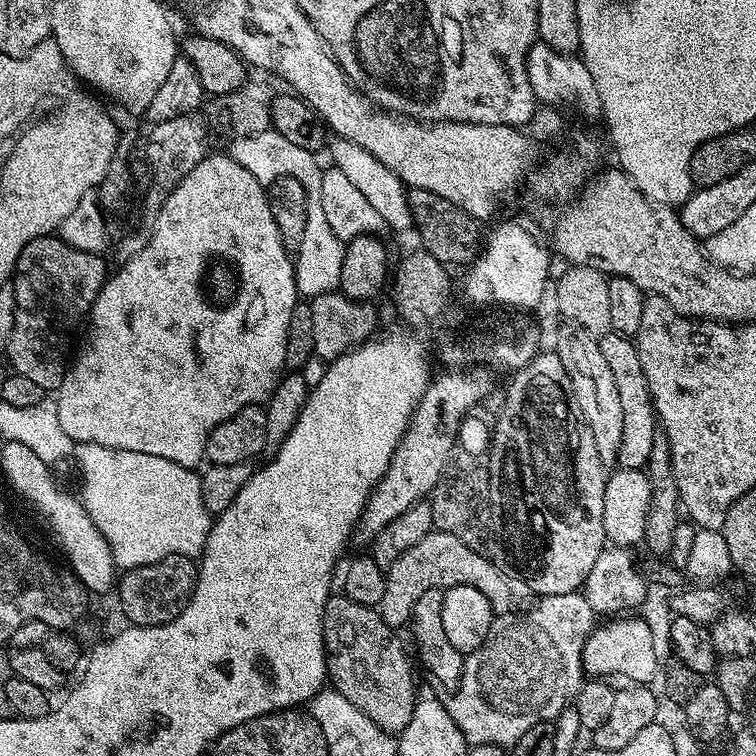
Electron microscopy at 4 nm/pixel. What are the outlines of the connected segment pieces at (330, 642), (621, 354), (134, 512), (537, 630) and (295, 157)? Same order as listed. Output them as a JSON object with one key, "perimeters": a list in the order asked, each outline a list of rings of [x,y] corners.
{"perimeters":[[[[343,594],[329,595],[324,607],[324,657],[331,687],[384,732],[399,734],[414,714],[418,691],[412,664],[392,632],[393,625],[387,624],[376,608],[367,608]]],[[[611,330],[599,337],[599,342],[602,358],[606,358],[610,374],[614,374],[614,386],[618,386],[618,399],[622,401],[622,436],[616,464],[622,468],[643,469],[648,463],[650,450],[658,438],[658,417],[656,407],[652,404],[646,374],[642,374],[642,362],[638,362],[638,350],[629,337]]],[[[76,444],[74,460],[80,463],[80,476],[84,479],[82,503],[94,526],[98,526],[108,540],[117,569],[137,568],[167,556],[196,558],[203,553],[214,520],[204,505],[204,491],[199,475],[193,469],[183,468],[178,462],[170,462],[166,458],[154,458],[154,454],[138,454],[97,444]]],[[[571,592],[570,594],[554,594],[553,596],[541,596],[536,600],[537,604],[529,612],[516,612],[513,616],[497,615],[490,626],[490,634],[486,634],[486,642],[477,652],[469,652],[464,658],[464,669],[460,675],[460,680],[456,683],[454,691],[451,693],[452,701],[447,701],[446,707],[448,713],[454,718],[454,722],[462,730],[462,734],[468,740],[469,745],[490,742],[491,744],[503,744],[511,746],[516,743],[530,726],[538,726],[538,722],[547,720],[555,721],[560,712],[567,709],[576,699],[576,691],[586,679],[586,673],[583,666],[583,646],[587,638],[593,632],[594,625],[597,623],[597,613],[593,612],[590,602],[580,592]]],[[[271,130],[262,134],[254,134],[246,138],[238,138],[231,141],[226,148],[227,155],[238,162],[260,184],[267,186],[282,175],[290,175],[305,187],[308,195],[308,213],[306,214],[306,232],[303,235],[300,248],[295,249],[294,263],[296,266],[296,290],[301,297],[311,298],[318,294],[337,291],[342,278],[342,254],[345,241],[330,230],[330,222],[326,219],[326,213],[322,211],[322,164],[319,164],[317,153],[310,150],[302,150],[282,138],[282,134]]]]}

